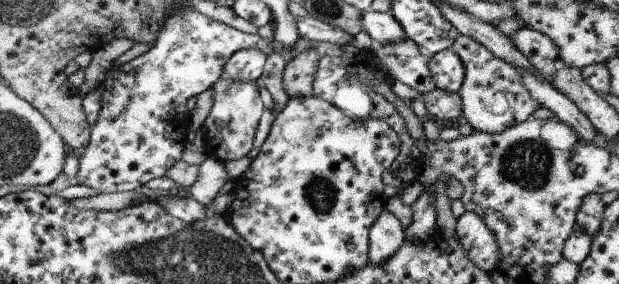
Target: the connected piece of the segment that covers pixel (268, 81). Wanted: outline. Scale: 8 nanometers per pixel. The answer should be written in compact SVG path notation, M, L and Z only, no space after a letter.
M271 53L266 56L263 73L259 83L264 85L271 93L274 106L272 112L276 116L281 113L289 101L288 93L283 89L283 72L285 71L287 60L280 53Z

